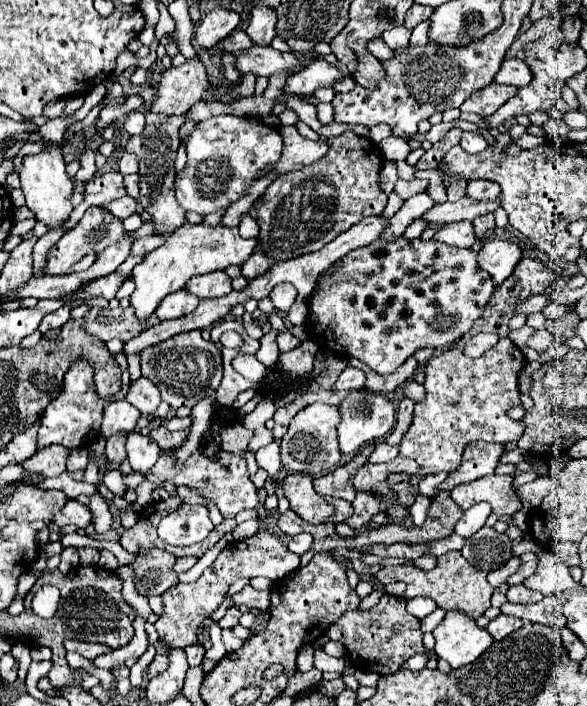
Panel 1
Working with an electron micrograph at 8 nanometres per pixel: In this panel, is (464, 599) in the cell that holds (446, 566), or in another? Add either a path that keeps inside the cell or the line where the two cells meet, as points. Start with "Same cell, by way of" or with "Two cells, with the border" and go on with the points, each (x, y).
Same cell, by way of (451, 584)

